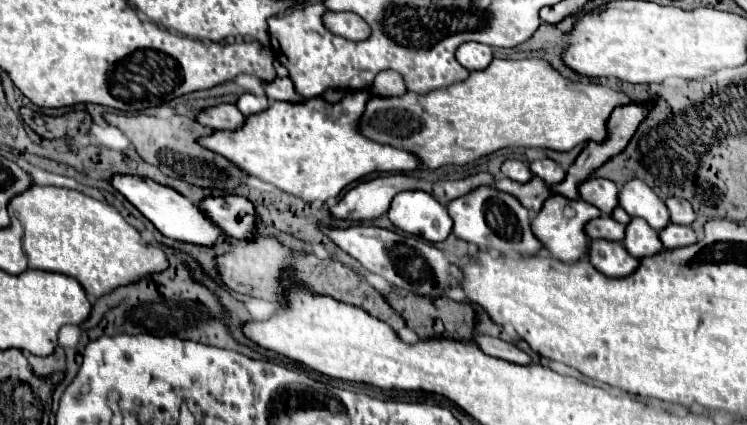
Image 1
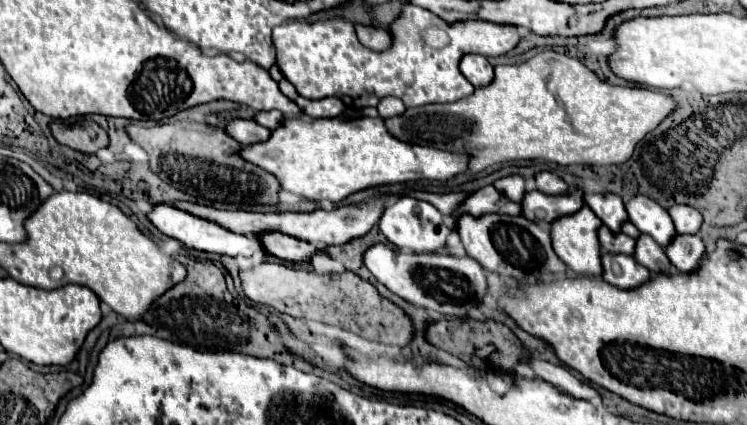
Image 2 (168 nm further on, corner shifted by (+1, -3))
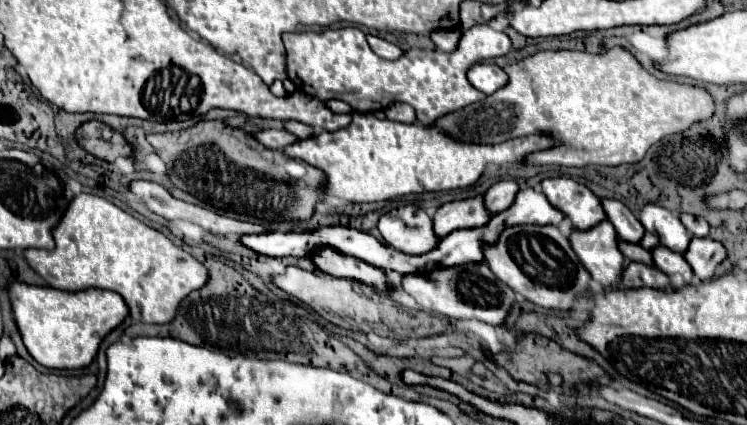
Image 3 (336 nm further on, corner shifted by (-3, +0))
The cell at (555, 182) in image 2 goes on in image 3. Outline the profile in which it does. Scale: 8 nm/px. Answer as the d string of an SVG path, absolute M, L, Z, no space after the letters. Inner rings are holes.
M545 178L541 186L547 200L565 212L575 228L585 230L607 218L601 208L601 200L587 186L571 178Z

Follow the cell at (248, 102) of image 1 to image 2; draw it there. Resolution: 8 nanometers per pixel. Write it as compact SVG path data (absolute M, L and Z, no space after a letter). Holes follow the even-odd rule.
M263 111L263 113L257 113L255 119L267 129L275 129L279 123L283 123L283 113L281 111Z

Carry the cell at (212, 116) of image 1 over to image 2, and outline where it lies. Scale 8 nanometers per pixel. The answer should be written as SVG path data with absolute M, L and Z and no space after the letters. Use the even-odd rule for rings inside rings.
M235 119L227 125L227 133L243 143L243 145L255 145L255 143L263 143L271 137L271 131L261 127L257 121L243 121L243 119Z

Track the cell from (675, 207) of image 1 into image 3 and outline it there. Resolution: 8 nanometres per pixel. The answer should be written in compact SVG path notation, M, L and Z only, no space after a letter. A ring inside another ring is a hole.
M683 212L679 218L681 218L683 226L685 226L693 236L707 236L707 234L709 234L709 224L707 224L705 218L693 216L693 214L685 214L685 212Z

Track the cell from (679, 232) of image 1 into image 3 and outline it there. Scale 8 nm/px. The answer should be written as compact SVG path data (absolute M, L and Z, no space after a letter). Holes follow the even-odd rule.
M691 238L691 244L683 256L699 280L709 280L727 254L725 248L711 238Z

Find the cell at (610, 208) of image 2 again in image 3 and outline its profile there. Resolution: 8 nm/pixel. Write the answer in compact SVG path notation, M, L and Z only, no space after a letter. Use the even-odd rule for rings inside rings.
M603 198L601 206L609 218L609 222L615 226L617 234L621 240L633 240L639 242L645 234L643 224L635 218L635 214L621 202L615 198Z

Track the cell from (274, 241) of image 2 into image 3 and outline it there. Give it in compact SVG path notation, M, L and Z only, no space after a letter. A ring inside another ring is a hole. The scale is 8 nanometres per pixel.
M317 248L309 258L321 272L325 272L329 276L363 280L365 284L375 286L379 290L387 290L387 286L389 286L387 276L379 268L375 268L363 260L357 260L353 256L345 256L345 254L337 252L335 248Z

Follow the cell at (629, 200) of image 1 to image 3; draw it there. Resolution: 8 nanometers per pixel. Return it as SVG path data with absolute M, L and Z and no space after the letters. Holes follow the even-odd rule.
M645 204L639 210L637 218L645 226L647 232L651 232L659 238L659 242L663 246L667 246L679 254L683 254L687 250L691 234L683 228L679 216L675 216L667 208L663 208L659 204Z

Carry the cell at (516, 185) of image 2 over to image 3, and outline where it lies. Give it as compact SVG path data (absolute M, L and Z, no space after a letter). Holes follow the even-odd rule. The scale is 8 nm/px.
M501 180L501 182L495 182L487 192L485 192L485 204L489 208L489 212L493 214L499 214L503 210L507 210L515 196L519 192L519 186L515 180Z

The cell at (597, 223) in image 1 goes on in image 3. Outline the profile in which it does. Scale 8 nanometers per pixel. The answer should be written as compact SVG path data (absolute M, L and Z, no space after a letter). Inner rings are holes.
M619 240L619 250L629 262L643 262L643 264L651 266L651 254L641 244L631 244L625 240Z

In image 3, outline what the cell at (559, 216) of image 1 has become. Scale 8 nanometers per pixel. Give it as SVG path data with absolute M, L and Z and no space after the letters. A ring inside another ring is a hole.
M603 220L587 230L571 230L569 242L585 270L603 288L611 288L619 282L623 270L623 254L617 248L615 228L609 220Z

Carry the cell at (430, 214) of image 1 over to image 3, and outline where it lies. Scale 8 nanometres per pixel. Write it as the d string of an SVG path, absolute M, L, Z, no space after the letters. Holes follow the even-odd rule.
M415 204L389 210L381 216L377 228L389 246L405 254L421 256L439 244L439 238L433 230L433 220Z

